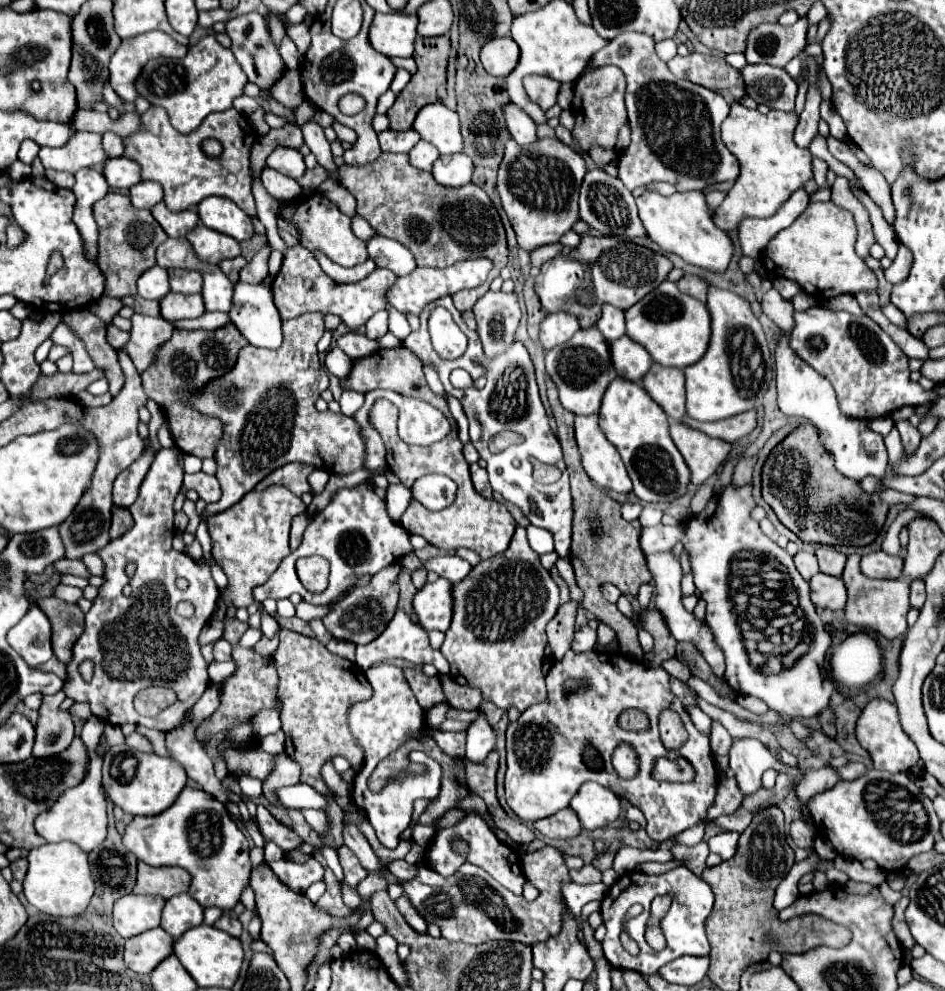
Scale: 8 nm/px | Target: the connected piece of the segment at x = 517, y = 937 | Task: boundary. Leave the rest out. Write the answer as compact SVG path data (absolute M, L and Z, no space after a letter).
M345 823L343 829L345 845L357 855L361 861L361 867L367 873L379 873L389 883L399 883L403 887L405 897L413 903L413 907L419 911L419 915L427 923L435 923L441 929L441 935L449 941L463 941L469 945L479 945L491 939L507 939L507 941L519 941L533 945L537 941L545 941L551 935L557 935L561 929L561 913L565 903L561 901L561 889L559 883L569 881L567 867L561 859L561 851L557 847L543 847L539 851L529 853L521 860L521 868L525 876L530 876L532 884L541 891L537 901L529 903L523 897L515 897L511 891L507 891L503 885L499 885L487 871L481 867L475 867L471 863L463 863L459 871L453 877L441 877L435 871L427 869L425 865L415 865L417 875L411 881L397 881L393 875L385 869L381 859L373 853L367 839L359 833L359 829L353 823Z

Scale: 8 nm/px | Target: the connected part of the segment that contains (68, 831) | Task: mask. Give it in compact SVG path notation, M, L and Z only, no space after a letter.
M95 716L85 721L80 738L87 746L91 757L87 776L77 787L59 795L57 803L53 803L53 807L49 807L49 811L37 815L37 819L35 819L37 833L43 839L47 839L49 843L71 841L71 843L77 843L83 851L93 851L95 847L99 847L103 843L103 839L107 835L107 801L105 801L102 790L101 770L103 760L96 753L96 747L104 727L105 721Z

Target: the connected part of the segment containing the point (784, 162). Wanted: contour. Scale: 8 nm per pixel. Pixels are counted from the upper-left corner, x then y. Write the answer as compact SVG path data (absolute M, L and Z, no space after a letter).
M731 103L731 113L721 125L725 147L739 161L739 177L725 201L715 209L715 223L725 231L735 231L747 217L771 217L789 195L813 177L811 153L793 141L793 131L799 123L795 111L769 111L761 115L757 109L745 109L741 103Z

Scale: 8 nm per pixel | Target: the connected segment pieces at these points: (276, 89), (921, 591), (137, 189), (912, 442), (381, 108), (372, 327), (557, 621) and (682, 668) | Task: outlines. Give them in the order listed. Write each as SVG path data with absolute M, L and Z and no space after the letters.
M289 71L289 77L283 75L283 79L279 79L273 87L273 97L281 97L279 101L289 107L295 109L304 101L303 87L301 87L301 79L299 79L299 71Z
M911 581L911 607L923 607L925 603L925 583L923 581Z
M141 181L129 189L129 199L137 209L151 209L163 199L163 189L155 181Z
M899 421L897 429L901 433L901 441L903 441L903 447L905 447L905 457L907 457L917 449L917 443L921 441L921 433L917 431L917 427L909 425L909 421Z
M388 89L383 95L380 96L377 103L377 113L378 114L386 114L389 108L395 102L396 95Z
M383 309L383 311L377 311L371 319L369 319L369 323L365 323L365 327L367 327L367 337L369 339L377 339L377 337L381 337L381 335L385 335L387 333L387 321L389 321L389 313Z
M569 601L567 605L561 605L557 615L547 625L549 647L555 659L561 659L571 649L571 629L575 627L577 609L579 609L579 603L573 603L573 601Z
M675 657L664 661L661 667L666 670L669 675L677 677L677 679L681 679L681 681L685 681L685 683L687 683L691 677L690 669Z

